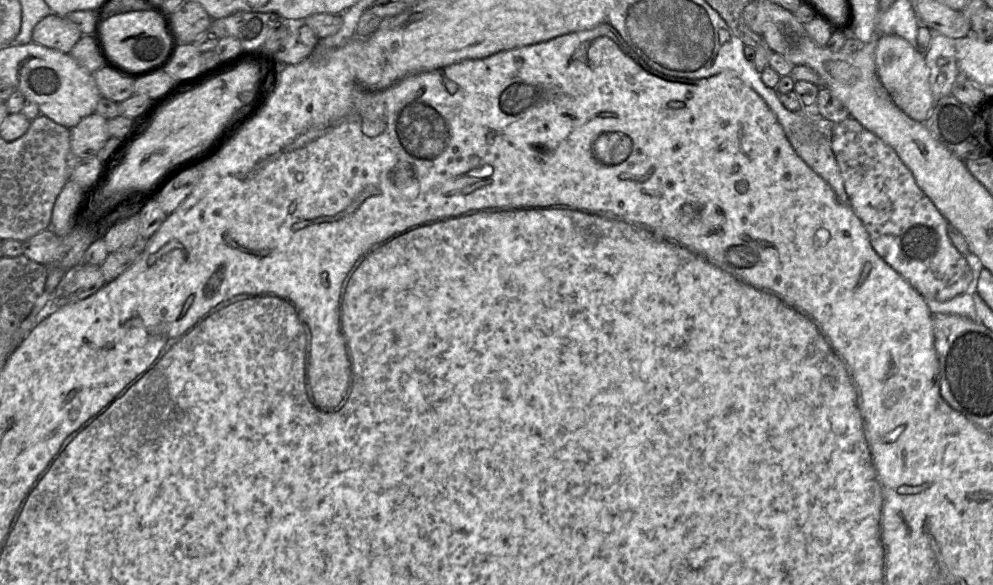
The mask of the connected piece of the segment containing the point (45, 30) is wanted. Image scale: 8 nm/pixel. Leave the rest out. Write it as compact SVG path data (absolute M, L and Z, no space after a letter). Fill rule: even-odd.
M52 13L35 25L32 41L48 48L70 53L82 35L74 23L65 17Z

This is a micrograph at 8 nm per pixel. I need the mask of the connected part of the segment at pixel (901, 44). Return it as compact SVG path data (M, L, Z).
M882 35L877 39L875 68L879 81L893 103L911 119L925 123L934 107L934 97L930 88L929 69L924 53L902 37Z

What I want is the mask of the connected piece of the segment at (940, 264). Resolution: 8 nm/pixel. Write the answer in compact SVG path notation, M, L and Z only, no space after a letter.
M851 117L833 125L830 146L843 179L848 205L863 223L870 244L878 256L924 299L945 302L968 293L973 273L965 256L955 248L949 238L949 223L919 188L913 174L896 152Z

